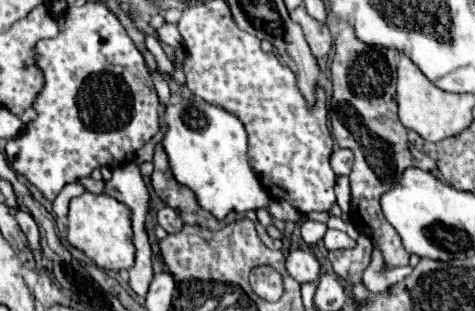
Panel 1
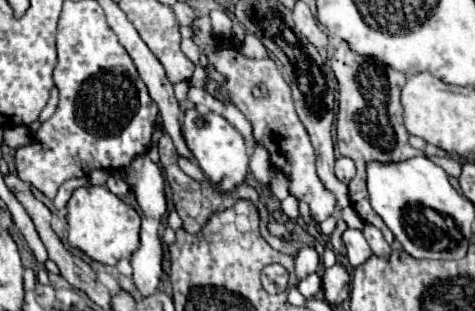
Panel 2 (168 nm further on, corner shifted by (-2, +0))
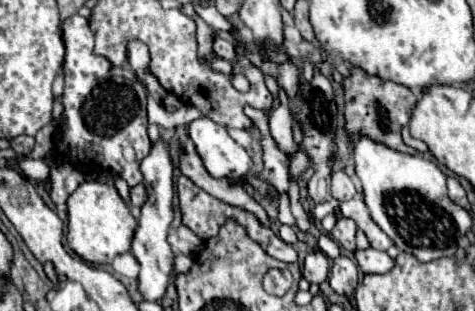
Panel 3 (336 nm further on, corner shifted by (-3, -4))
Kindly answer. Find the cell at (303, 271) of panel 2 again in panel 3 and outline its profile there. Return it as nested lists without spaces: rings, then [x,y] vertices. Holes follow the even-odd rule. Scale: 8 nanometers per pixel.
[[[311,252],[307,254],[303,262],[303,278],[309,284],[321,284],[327,280],[329,274],[329,258],[323,252]]]

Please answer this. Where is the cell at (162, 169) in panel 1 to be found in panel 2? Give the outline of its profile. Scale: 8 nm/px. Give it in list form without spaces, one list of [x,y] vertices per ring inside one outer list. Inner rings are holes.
[[[166,132],[162,134],[162,138],[160,138],[160,142],[158,142],[158,150],[160,150],[160,164],[164,166],[164,170],[166,170],[166,178],[168,178],[168,184],[170,184],[170,188],[172,188],[172,200],[174,200],[176,212],[180,214],[180,218],[182,218],[182,222],[184,222],[184,230],[186,230],[188,234],[196,234],[198,230],[202,230],[202,226],[206,226],[210,214],[230,208],[238,198],[248,198],[248,200],[254,202],[254,206],[256,206],[258,212],[260,212],[260,232],[262,232],[264,240],[266,240],[274,250],[278,250],[278,252],[282,252],[282,254],[292,254],[292,256],[294,256],[294,254],[298,252],[288,240],[284,240],[284,238],[276,238],[276,236],[272,236],[272,234],[268,232],[270,214],[268,214],[264,202],[260,200],[260,194],[258,194],[256,188],[252,188],[252,186],[248,186],[246,182],[242,182],[242,184],[236,186],[234,192],[230,192],[230,194],[222,194],[222,192],[212,190],[210,186],[202,186],[202,184],[198,184],[196,180],[192,180],[190,176],[186,176],[186,174],[180,170],[178,160],[176,160],[176,156],[174,156],[174,144],[172,144],[172,140],[170,140],[170,136],[168,136]]]

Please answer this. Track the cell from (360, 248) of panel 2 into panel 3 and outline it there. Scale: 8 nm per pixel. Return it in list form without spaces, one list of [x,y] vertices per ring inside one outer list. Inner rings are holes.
[[[375,248],[355,250],[353,258],[363,274],[383,274],[393,266],[393,258],[389,258],[387,252],[379,252]]]

